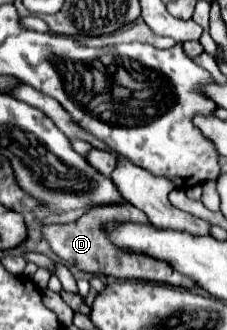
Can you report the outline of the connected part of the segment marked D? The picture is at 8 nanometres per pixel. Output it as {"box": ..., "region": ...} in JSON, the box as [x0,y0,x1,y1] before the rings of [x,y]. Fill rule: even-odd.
{"box":[44,203,196,287],"region":[[[118,203],[118,205],[100,205],[90,209],[88,213],[84,213],[76,223],[66,223],[66,225],[44,225],[44,237],[50,243],[52,251],[66,263],[76,265],[80,271],[86,273],[94,273],[94,275],[110,275],[114,279],[126,281],[126,279],[142,279],[142,281],[156,281],[156,283],[166,283],[166,285],[174,285],[174,287],[196,287],[194,281],[186,275],[176,273],[170,265],[154,261],[150,257],[144,255],[128,255],[128,253],[120,253],[118,249],[114,249],[114,245],[106,239],[106,233],[102,233],[102,225],[106,225],[108,221],[144,221],[148,223],[148,217],[128,205],[128,203]]]}

